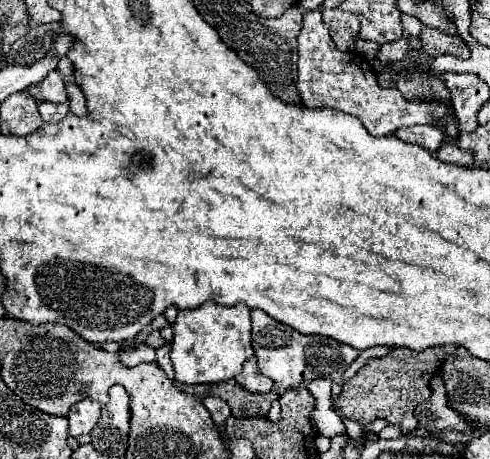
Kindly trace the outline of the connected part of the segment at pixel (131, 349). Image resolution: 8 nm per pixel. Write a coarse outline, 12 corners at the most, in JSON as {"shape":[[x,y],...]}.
{"shape":[[144,341],[104,343],[126,367],[154,361],[154,349]]}

